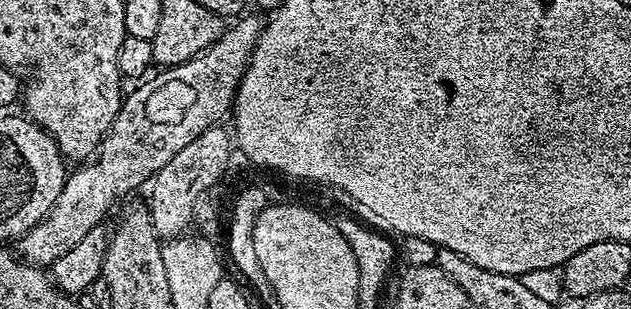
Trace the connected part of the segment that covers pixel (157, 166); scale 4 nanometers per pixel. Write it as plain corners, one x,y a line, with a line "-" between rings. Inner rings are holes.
238,16
232,22
234,25
230,29
228,26
210,49
183,63
157,71
161,73
154,72
141,83
146,85
139,86
134,93
124,94
115,123
111,123
109,134
101,140
95,156
66,176
55,207
51,207
49,214
16,242
16,252
24,260
38,267
52,266
53,261
71,251
71,247
91,231
91,227
106,220
104,217
117,197
139,188
144,181
146,184
160,169
167,167
171,158
183,151
191,139
214,128
220,122
217,120
232,110
237,88
263,28
262,18
245,16

